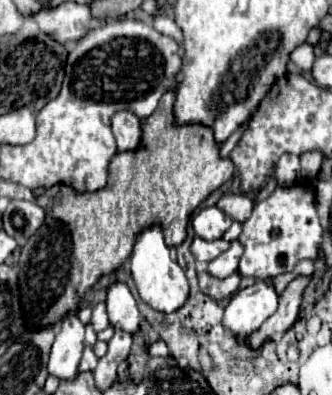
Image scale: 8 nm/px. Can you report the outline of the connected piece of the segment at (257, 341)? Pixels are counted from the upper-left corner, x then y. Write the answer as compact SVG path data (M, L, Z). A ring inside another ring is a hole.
M294 278L288 288L284 290L284 294L280 296L280 304L278 304L278 310L274 316L270 316L264 326L250 336L250 348L256 350L260 348L266 340L270 338L276 338L276 336L282 336L298 318L298 312L300 312L300 302L302 302L302 294L304 294L304 288L308 286L310 278Z

